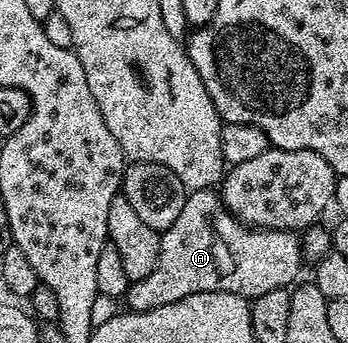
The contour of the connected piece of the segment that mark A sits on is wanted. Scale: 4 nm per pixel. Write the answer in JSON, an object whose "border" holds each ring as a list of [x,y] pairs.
{"border":[[[196,189],[188,192],[177,223],[162,230],[157,267],[145,279],[131,282],[125,304],[132,313],[153,311],[165,307],[165,303],[177,303],[185,295],[205,291],[225,291],[254,299],[265,295],[265,291],[288,288],[302,265],[305,258],[298,232],[250,228],[223,206],[223,198],[215,189]]]}

